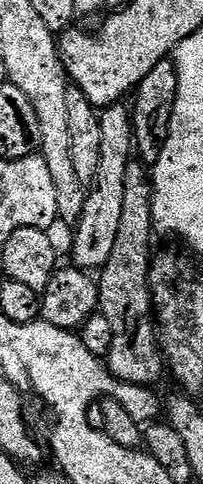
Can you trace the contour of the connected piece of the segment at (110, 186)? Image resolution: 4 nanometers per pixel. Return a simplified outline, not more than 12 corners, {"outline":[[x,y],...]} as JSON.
{"outline":[[126,104],[101,113],[101,163],[74,226],[84,271],[113,255],[125,171],[133,160]]}

